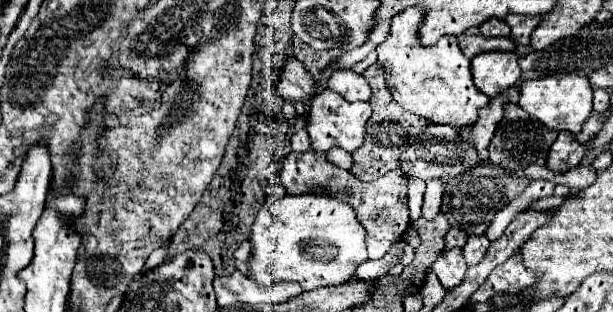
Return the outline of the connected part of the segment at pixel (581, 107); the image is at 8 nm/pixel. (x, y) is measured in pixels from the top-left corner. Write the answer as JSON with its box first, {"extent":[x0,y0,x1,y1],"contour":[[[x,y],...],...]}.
{"extent":[520,74,592,134],"contour":[[[552,74],[536,80],[526,80],[520,86],[520,108],[530,116],[536,116],[550,130],[568,130],[578,134],[582,124],[592,112],[592,86],[586,76],[578,74]]]}

